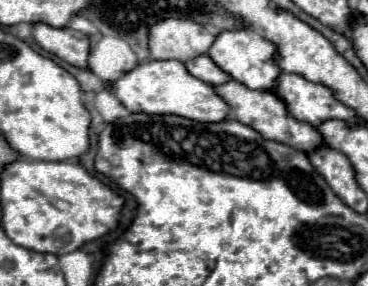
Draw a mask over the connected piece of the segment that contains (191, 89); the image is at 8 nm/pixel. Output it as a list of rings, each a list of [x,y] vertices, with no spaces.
[[[147,60],[125,72],[115,82],[109,82],[109,90],[129,112],[147,114],[177,114],[197,122],[217,122],[229,114],[229,106],[215,94],[211,84],[205,84],[191,76],[183,62],[177,60]]]

